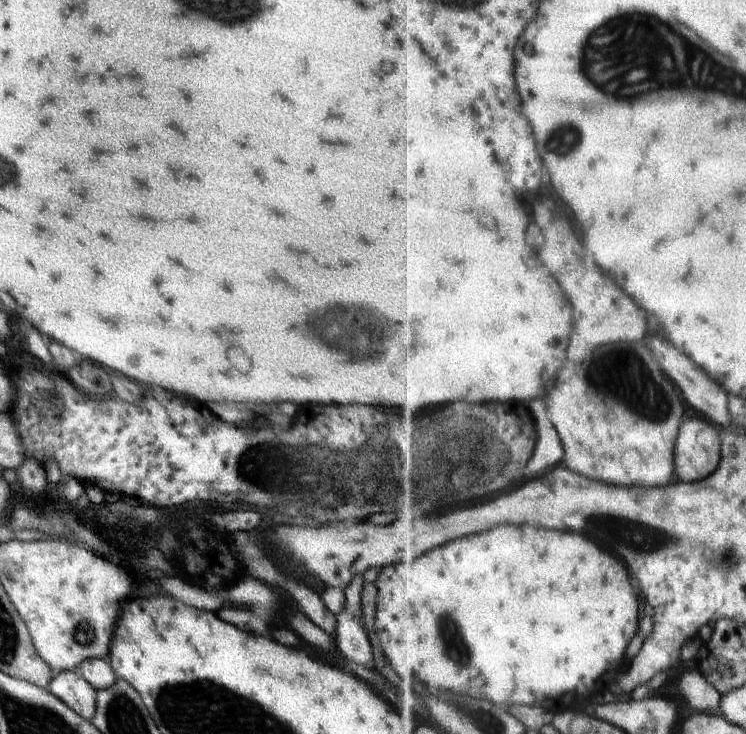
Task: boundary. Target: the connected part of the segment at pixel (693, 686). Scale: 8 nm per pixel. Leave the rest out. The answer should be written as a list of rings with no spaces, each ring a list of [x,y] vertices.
[[[697,668],[688,669],[682,676],[682,694],[692,708],[706,714],[722,714],[723,694]]]

